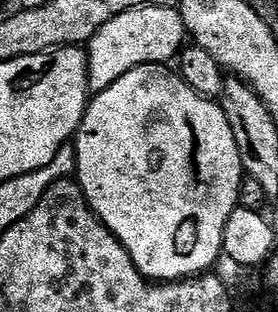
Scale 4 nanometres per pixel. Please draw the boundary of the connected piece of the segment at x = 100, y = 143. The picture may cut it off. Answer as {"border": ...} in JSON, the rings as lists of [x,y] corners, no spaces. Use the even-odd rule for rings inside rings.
{"border":[[[167,63],[143,64],[118,78],[114,86],[106,86],[106,90],[95,93],[89,99],[88,109],[84,112],[84,120],[80,130],[74,137],[77,166],[74,173],[84,197],[96,217],[120,239],[122,246],[130,254],[134,266],[142,273],[144,279],[153,282],[171,282],[187,280],[193,276],[207,273],[224,250],[224,231],[230,222],[230,214],[241,203],[240,183],[245,183],[246,173],[242,166],[242,158],[238,154],[238,142],[234,142],[234,130],[230,130],[230,122],[226,122],[223,107],[215,100],[207,100],[198,90],[190,87],[180,76],[179,71],[172,72]]]}

